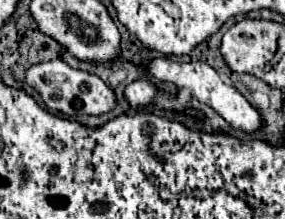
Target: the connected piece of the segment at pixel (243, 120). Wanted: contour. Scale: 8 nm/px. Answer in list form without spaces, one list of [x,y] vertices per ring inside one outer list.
[[[156,59],[152,61],[150,65],[144,65],[140,67],[148,73],[152,73],[156,79],[160,81],[166,81],[166,83],[174,83],[176,87],[180,89],[188,89],[192,93],[192,97],[196,97],[200,103],[206,103],[210,105],[214,111],[218,111],[234,129],[238,131],[244,131],[244,133],[254,133],[258,129],[262,129],[266,123],[262,119],[262,113],[258,109],[254,109],[242,93],[238,93],[234,87],[226,85],[220,75],[206,63],[176,63],[176,61],[170,61],[170,59]]]

